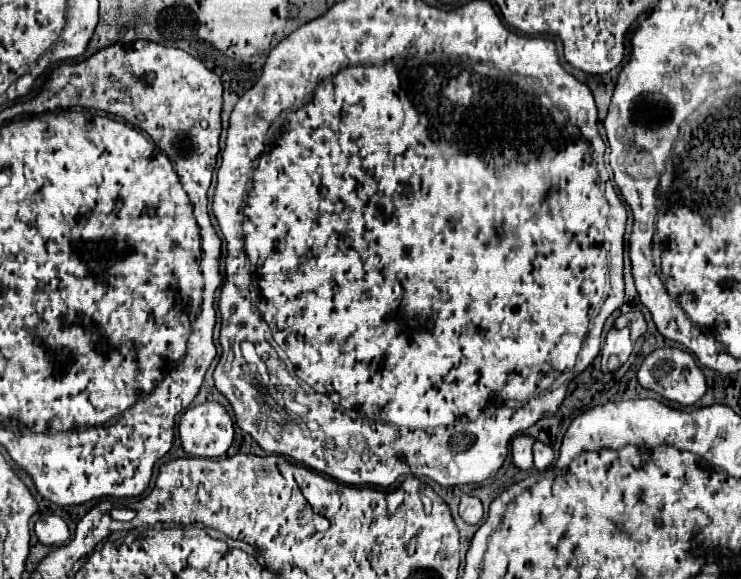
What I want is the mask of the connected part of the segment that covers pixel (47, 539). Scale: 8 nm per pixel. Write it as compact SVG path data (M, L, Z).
M45 514L35 522L35 534L39 542L47 546L59 546L69 540L69 528L63 518L55 514Z

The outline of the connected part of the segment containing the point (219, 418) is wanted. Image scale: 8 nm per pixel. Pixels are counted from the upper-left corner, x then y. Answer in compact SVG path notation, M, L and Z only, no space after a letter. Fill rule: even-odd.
M219 402L187 408L179 420L179 438L189 456L217 458L233 442L233 420Z

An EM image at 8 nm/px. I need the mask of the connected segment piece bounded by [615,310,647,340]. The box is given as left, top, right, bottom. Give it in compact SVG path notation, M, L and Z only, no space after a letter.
M635 310L631 314L621 314L615 324L617 324L617 328L623 328L623 326L629 324L629 328L631 328L631 340L637 340L647 330L647 322L645 322L645 318L643 318L643 314L639 310Z

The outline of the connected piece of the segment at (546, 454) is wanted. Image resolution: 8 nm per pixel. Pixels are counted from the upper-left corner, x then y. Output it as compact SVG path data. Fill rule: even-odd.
M535 442L535 446L533 446L533 460L535 460L535 468L537 470L543 470L543 468L547 468L547 466L551 466L551 462L553 462L553 450L547 446L547 444L543 444L543 442Z

